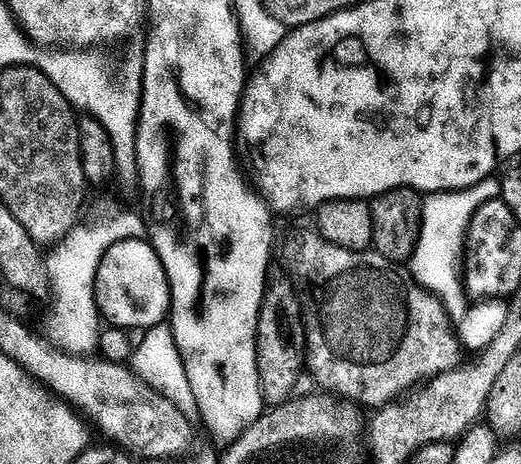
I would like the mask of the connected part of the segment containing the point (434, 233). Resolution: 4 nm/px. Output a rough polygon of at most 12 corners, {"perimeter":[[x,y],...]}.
{"perimeter":[[493,177],[424,199],[410,275],[452,317],[470,310],[462,278],[474,213],[501,198]]}

